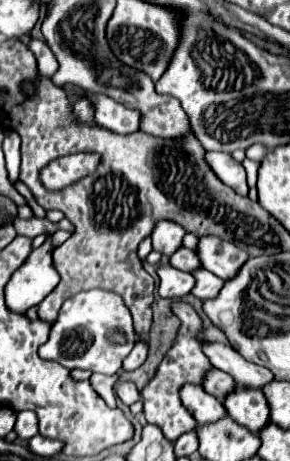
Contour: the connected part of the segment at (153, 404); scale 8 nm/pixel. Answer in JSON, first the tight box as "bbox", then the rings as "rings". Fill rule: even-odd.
{"bbox":[142,303,214,441],"rings":[[[176,303],[174,305],[174,313],[182,321],[182,325],[180,325],[180,329],[176,333],[176,339],[174,339],[172,347],[162,357],[156,373],[152,375],[152,379],[142,389],[146,421],[152,423],[152,425],[158,425],[162,429],[162,433],[170,441],[176,441],[182,433],[192,431],[198,425],[196,419],[188,413],[188,409],[184,409],[184,405],[180,401],[180,389],[186,383],[200,385],[200,381],[204,381],[204,373],[208,373],[208,369],[214,369],[214,365],[210,365],[208,357],[202,351],[206,341],[200,339],[200,335],[202,335],[202,319],[198,317],[198,313],[192,309],[192,305],[186,305],[186,303]]]}

